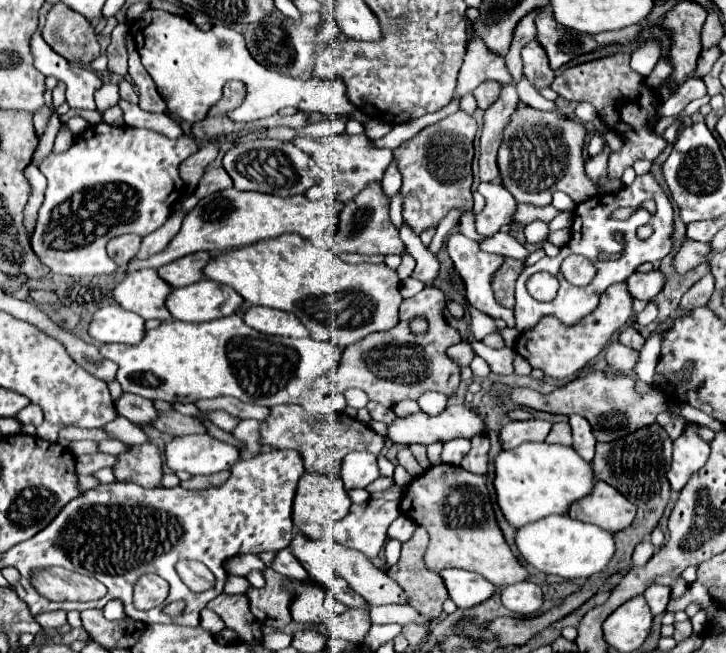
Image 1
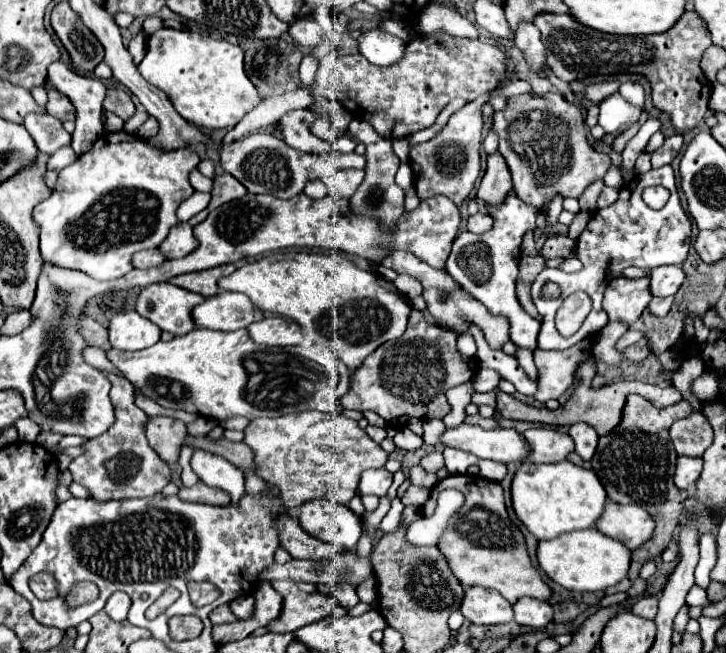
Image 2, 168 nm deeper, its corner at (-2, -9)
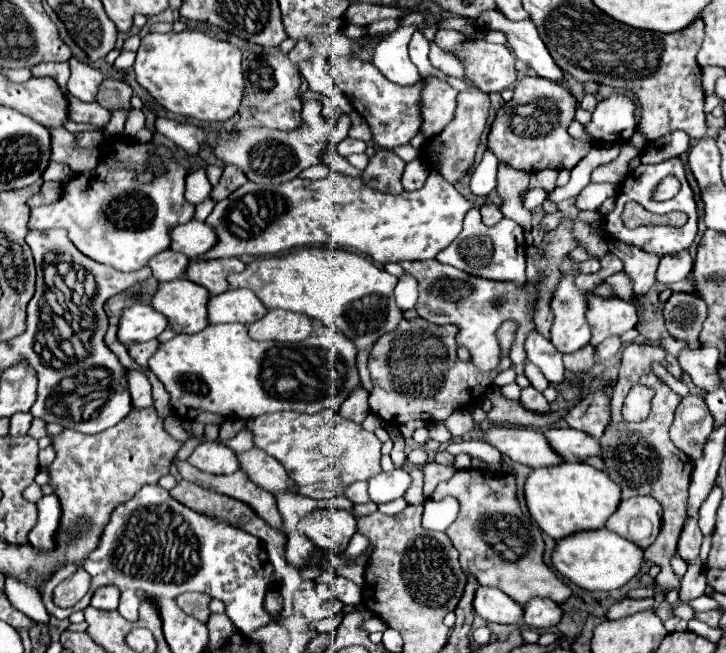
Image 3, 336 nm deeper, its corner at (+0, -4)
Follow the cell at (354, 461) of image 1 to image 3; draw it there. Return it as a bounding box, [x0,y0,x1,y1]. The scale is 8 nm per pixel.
[369,468,411,504]

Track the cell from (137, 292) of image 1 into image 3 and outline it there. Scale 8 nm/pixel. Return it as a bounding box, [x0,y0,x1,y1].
[151,278,209,334]

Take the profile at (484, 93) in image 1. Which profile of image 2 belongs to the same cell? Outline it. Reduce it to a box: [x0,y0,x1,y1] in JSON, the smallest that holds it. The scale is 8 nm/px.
[493,93,611,211]

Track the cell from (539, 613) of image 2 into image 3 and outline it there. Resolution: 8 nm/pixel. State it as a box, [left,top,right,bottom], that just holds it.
[523,598,563,628]

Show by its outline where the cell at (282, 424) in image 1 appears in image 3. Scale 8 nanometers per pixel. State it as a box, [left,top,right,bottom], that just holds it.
[247,410,381,500]

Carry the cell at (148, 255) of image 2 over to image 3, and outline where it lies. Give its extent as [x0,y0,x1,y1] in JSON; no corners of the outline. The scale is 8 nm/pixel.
[149,250,189,282]

